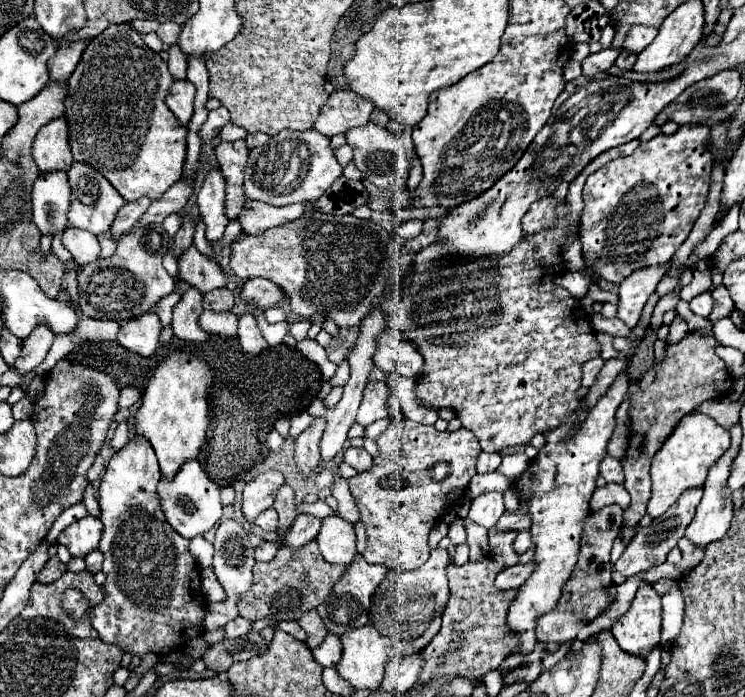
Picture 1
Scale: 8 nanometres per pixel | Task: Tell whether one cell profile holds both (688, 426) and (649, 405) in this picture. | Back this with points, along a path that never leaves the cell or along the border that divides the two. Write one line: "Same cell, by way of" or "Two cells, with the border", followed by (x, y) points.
Two cells, with the border (655, 453), (660, 449), (662, 442), (669, 437), (670, 430), (674, 429), (674, 426), (681, 420), (681, 417), (696, 412)

